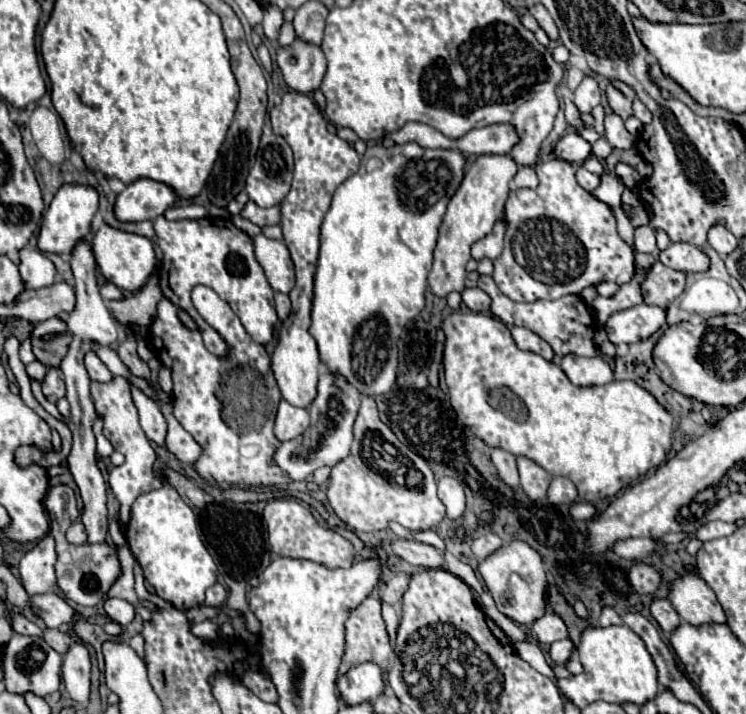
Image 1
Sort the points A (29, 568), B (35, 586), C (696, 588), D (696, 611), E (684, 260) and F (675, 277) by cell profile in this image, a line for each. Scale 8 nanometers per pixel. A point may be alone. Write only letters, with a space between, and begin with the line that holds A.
A B
C D
E
F

